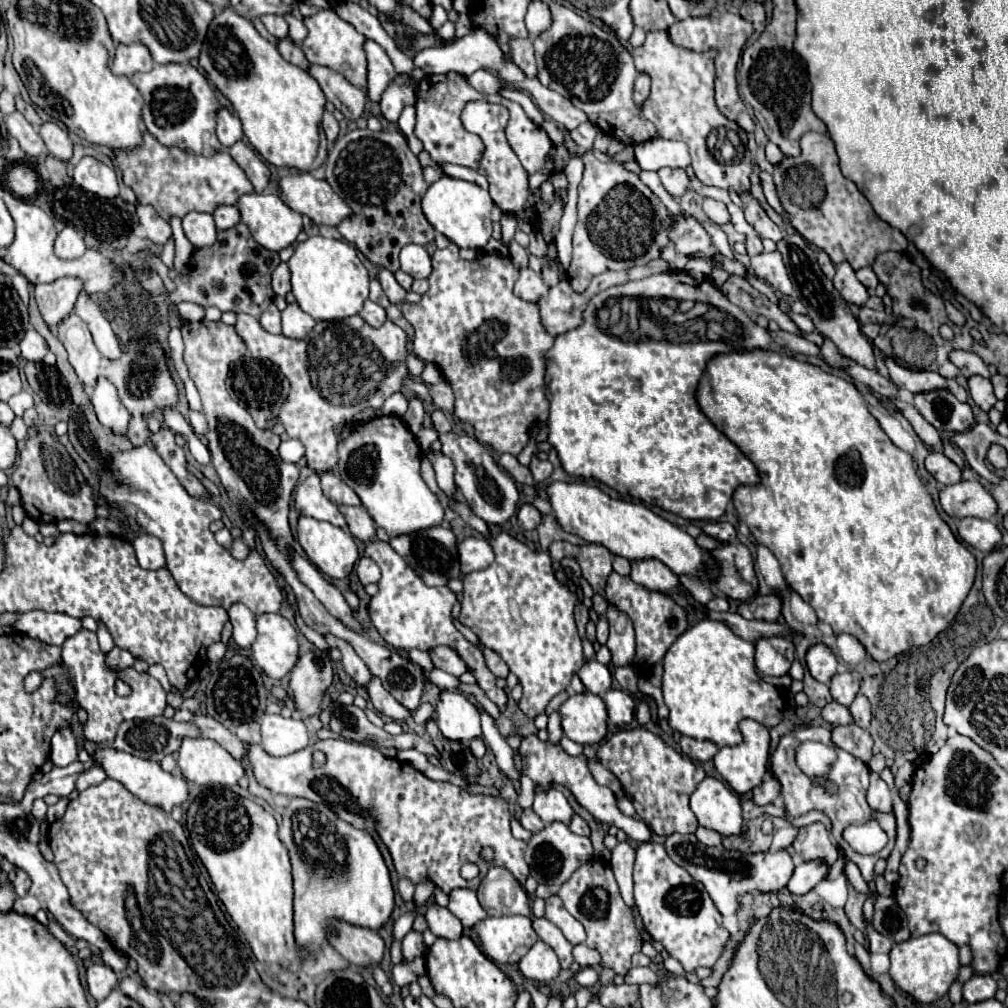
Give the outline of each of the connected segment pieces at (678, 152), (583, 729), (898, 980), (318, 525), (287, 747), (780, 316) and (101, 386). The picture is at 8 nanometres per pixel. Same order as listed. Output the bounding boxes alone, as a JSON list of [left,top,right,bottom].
[[635,139,691,171],[559,691,607,743],[891,933,959,1003],[297,517,359,579],[261,713,309,757],[719,275,799,333],[91,379,131,433]]

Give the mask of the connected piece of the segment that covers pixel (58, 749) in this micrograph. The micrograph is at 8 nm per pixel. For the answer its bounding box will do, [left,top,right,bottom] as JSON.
[51,729,77,767]

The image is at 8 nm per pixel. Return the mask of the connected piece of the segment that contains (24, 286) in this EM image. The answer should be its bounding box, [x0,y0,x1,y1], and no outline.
[13,275,29,303]

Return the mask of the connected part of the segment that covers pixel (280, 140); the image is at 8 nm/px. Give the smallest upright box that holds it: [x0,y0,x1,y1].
[199,7,325,171]

